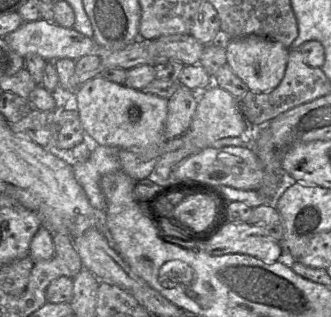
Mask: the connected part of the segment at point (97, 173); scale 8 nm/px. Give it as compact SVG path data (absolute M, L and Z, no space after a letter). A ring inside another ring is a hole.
M93 145L93 150L87 160L83 162L78 162L78 163L72 163L73 174L74 174L76 181L83 188L90 205L97 210L106 209L105 198L100 189L101 178L107 173L121 170L120 162L119 162L119 149L125 149L125 148L117 148L117 147L103 146L103 145Z

